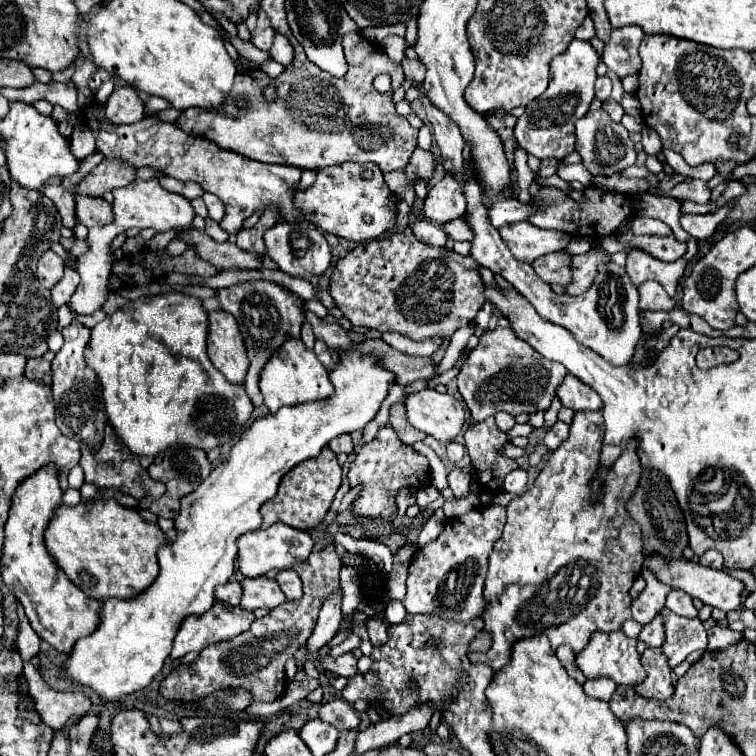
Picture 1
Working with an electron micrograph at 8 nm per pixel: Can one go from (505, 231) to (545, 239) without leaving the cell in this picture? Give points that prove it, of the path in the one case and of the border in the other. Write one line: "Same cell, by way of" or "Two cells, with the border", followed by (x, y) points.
Same cell, by way of (524, 237)

